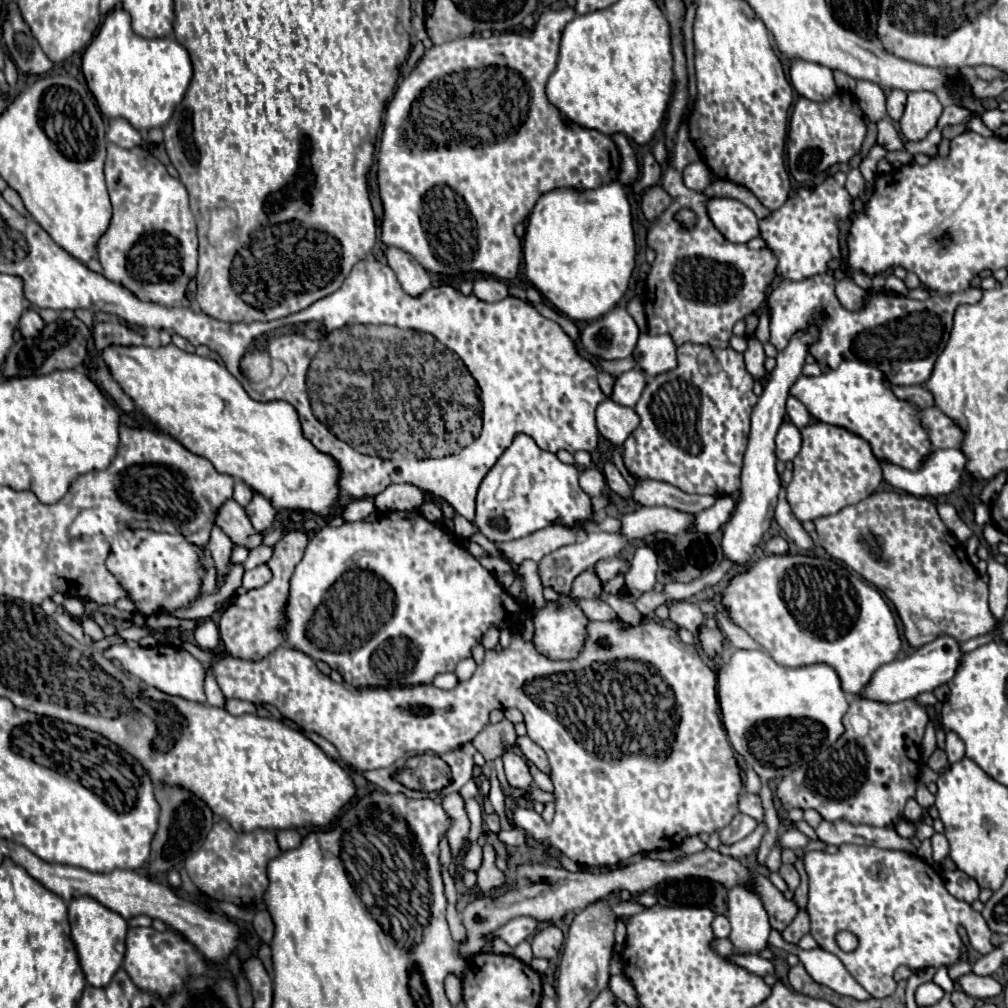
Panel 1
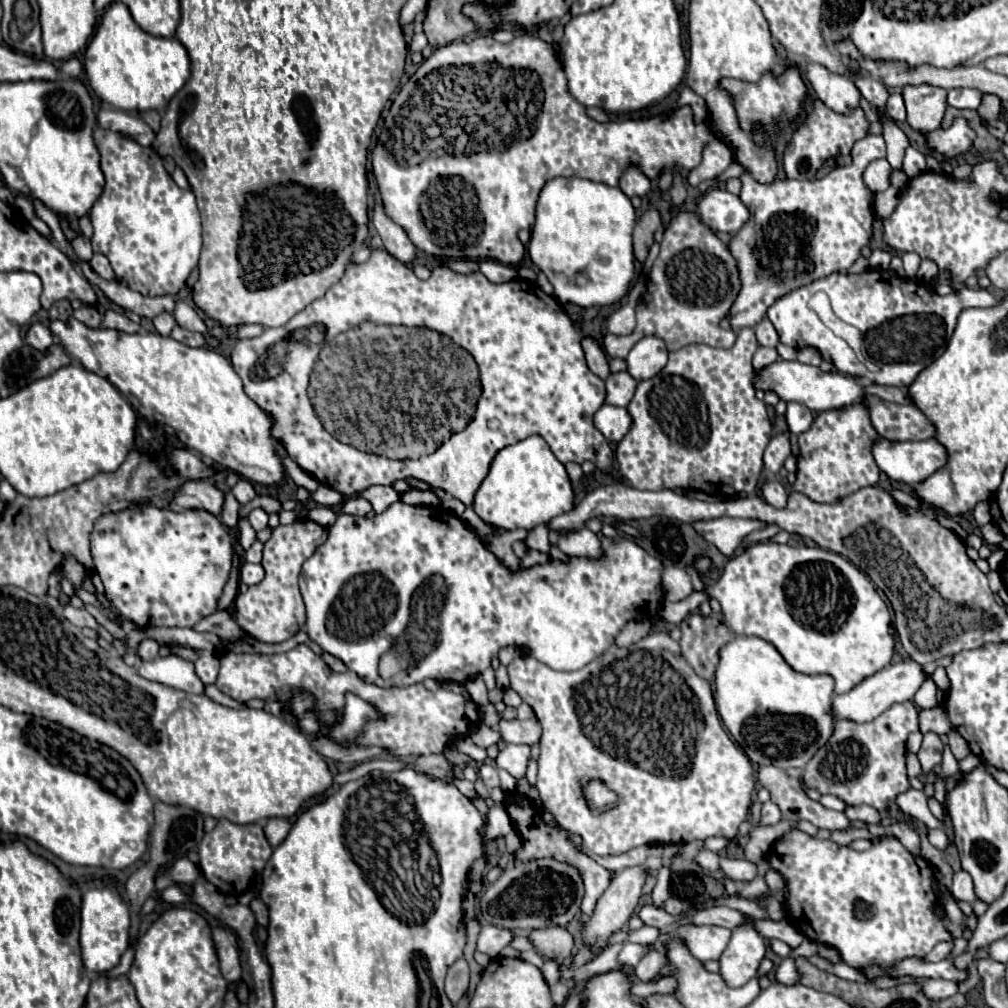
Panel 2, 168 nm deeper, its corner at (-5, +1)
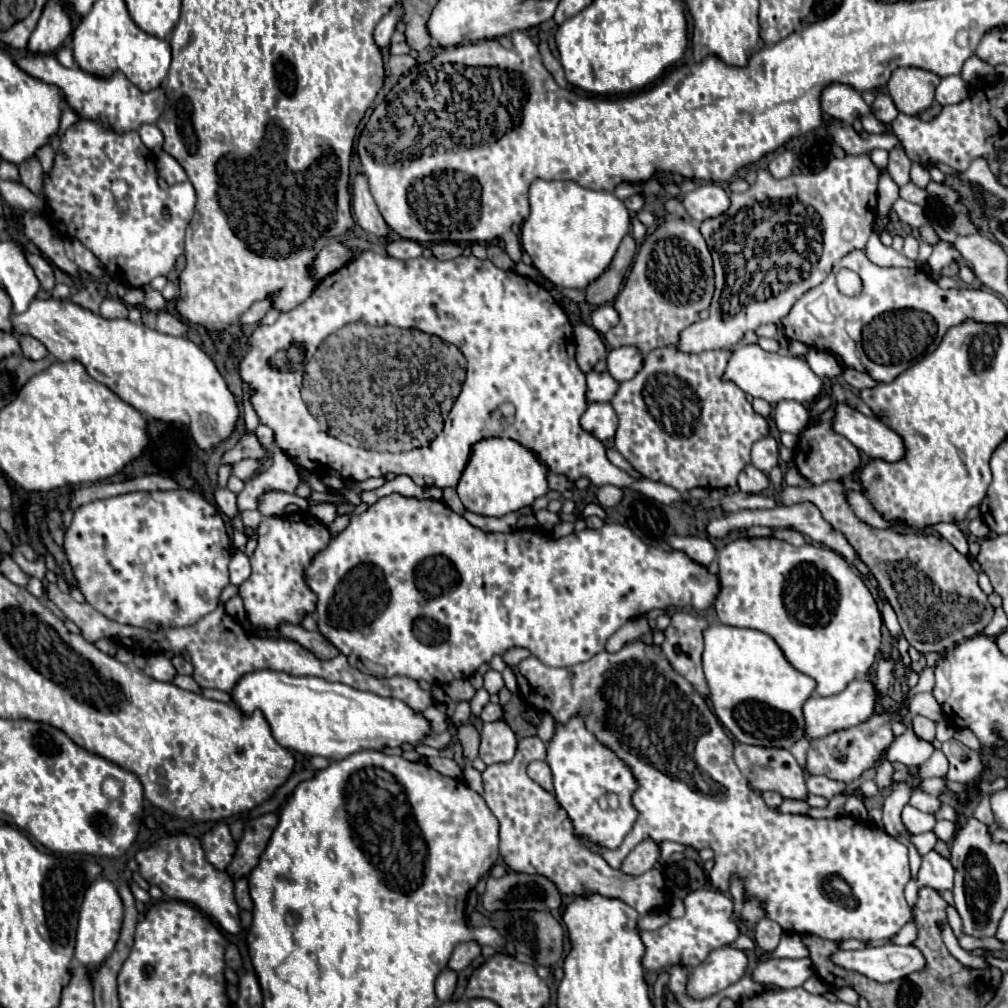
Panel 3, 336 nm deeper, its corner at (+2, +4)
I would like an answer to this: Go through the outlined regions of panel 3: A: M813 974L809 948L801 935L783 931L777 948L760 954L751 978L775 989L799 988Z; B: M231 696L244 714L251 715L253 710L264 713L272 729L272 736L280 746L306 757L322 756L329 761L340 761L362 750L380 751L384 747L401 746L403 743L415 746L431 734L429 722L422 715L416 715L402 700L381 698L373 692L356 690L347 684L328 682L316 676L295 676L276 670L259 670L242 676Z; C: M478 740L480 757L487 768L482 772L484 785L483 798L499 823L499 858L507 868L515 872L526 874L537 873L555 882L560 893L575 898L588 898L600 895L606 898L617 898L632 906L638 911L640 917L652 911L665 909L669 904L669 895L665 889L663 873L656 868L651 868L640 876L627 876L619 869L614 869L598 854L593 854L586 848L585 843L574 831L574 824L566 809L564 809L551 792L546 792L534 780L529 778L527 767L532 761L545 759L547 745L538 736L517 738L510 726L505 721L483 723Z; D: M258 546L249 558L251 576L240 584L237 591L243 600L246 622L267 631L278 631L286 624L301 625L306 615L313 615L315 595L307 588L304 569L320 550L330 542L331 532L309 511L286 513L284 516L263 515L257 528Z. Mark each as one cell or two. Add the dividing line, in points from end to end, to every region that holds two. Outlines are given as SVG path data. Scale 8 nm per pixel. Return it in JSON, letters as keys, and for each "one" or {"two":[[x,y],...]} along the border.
{"A":{"two":[[809,957],[770,957],[759,960]]},"B":"one","C":{"two":[[519,739],[515,753],[510,761],[492,763],[487,766]]},"D":"one"}

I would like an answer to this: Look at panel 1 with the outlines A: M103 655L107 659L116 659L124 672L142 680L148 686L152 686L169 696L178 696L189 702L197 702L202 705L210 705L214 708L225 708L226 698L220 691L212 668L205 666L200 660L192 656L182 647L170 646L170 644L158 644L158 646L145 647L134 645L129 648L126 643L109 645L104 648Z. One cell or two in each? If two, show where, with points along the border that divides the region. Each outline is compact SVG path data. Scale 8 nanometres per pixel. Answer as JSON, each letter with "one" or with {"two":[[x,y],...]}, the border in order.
{"A":{"two":[[208,667],[203,681],[207,704]]}}

